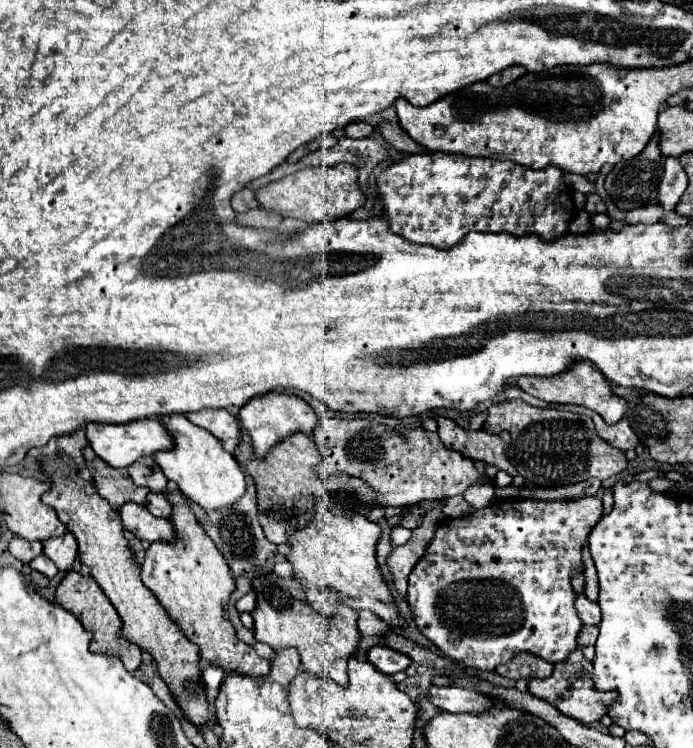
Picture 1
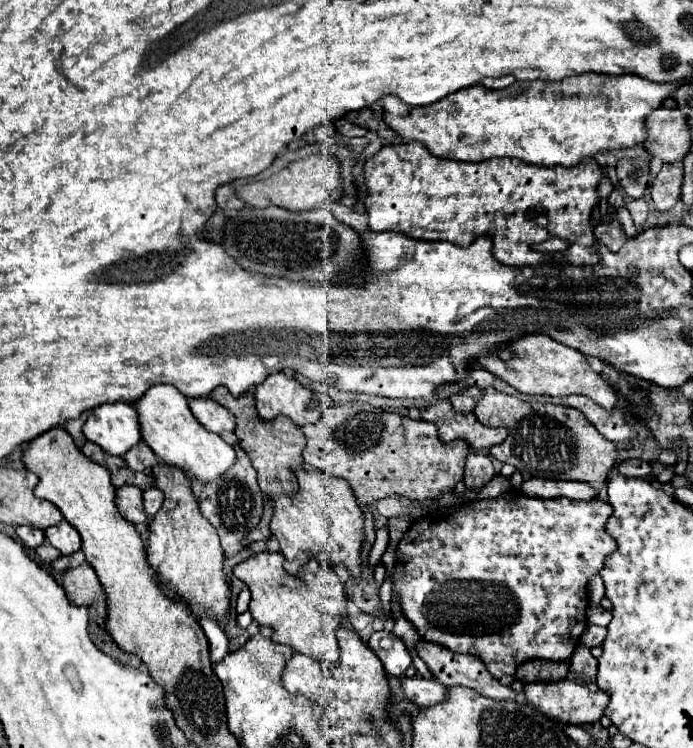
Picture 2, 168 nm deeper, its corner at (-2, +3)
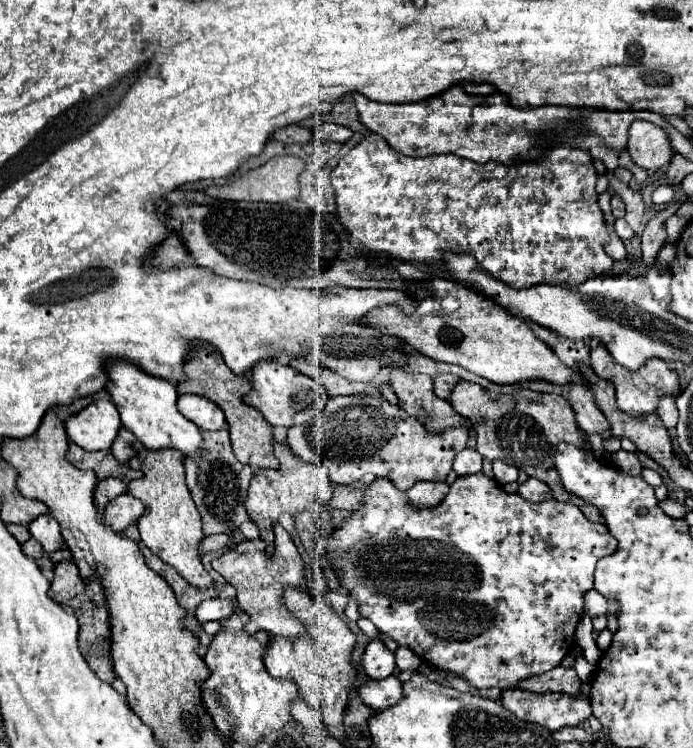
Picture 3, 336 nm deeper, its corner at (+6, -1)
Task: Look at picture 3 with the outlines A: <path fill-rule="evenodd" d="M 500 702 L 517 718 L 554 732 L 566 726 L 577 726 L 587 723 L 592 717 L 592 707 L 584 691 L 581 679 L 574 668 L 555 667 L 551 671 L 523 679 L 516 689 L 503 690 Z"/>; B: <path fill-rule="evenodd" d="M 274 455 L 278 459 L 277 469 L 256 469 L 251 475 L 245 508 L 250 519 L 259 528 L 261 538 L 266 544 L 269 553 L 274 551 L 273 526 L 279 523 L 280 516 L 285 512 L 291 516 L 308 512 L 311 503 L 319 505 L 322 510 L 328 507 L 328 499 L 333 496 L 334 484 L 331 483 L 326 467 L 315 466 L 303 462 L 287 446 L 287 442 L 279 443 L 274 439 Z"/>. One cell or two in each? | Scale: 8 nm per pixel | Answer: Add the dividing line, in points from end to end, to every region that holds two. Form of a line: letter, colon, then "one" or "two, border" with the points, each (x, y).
A: two, border (517, 688), (530, 690), (535, 693), (561, 692), (572, 695), (583, 691)
B: one

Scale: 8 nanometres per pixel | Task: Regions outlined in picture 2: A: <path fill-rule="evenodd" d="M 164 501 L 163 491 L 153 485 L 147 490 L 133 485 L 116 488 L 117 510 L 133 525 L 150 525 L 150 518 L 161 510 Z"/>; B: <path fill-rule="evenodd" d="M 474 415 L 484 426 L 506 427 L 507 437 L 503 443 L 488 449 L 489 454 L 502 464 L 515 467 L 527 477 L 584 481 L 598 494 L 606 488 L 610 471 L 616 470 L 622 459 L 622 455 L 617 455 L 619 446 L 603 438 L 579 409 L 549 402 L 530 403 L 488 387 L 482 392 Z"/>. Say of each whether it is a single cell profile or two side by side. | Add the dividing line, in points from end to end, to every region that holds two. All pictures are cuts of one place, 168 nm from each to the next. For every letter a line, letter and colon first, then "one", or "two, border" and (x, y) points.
A: two, border (144, 490), (142, 492), (142, 506), (143, 510), (150, 517)
B: one

